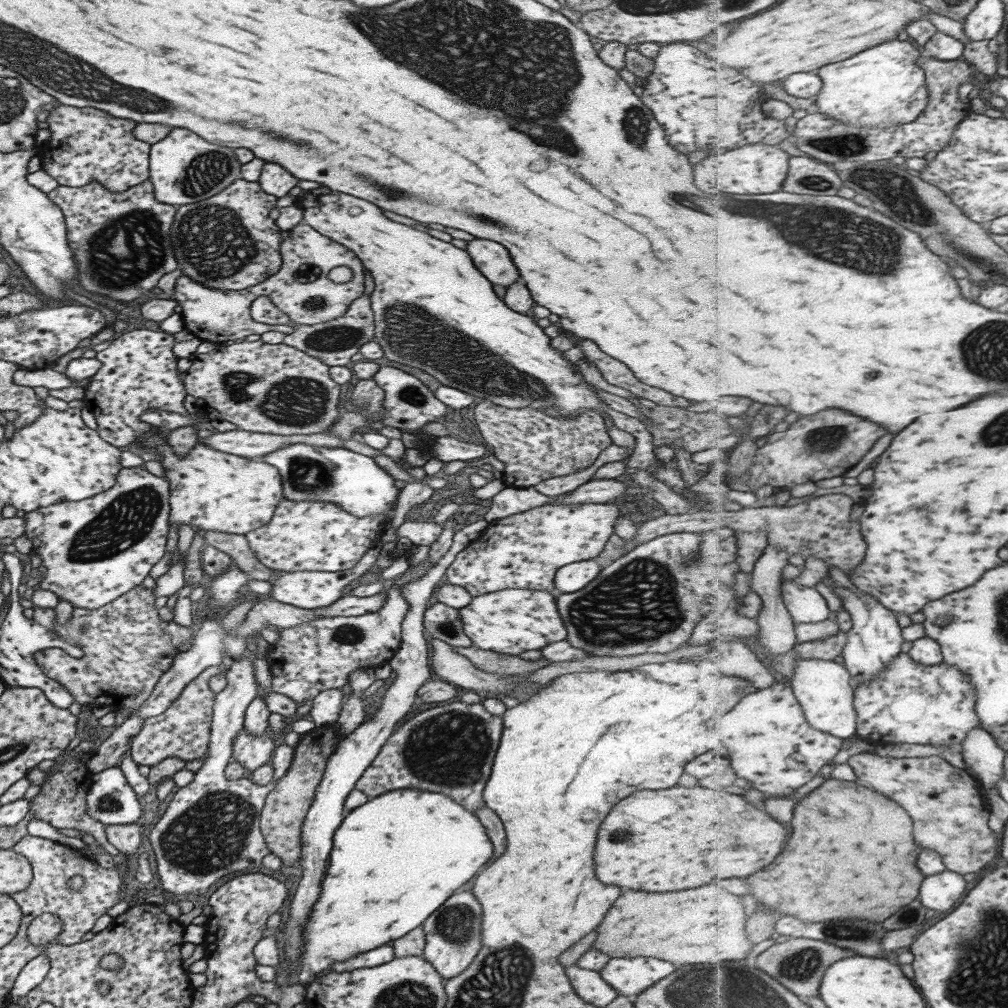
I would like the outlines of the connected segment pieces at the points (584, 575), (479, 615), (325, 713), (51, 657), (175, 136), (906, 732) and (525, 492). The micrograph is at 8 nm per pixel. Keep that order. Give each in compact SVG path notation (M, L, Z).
M592 559L562 566L556 571L554 586L559 593L578 592L598 576L604 565L601 560Z
M513 588L499 590L472 597L472 601L465 608L459 610L460 618L468 638L473 645L484 650L502 652L502 654L519 655L525 650L538 650L567 638L564 621L560 617L556 603L556 593L542 592L541 590Z
M333 688L323 690L312 699L309 713L316 727L335 724L341 713L343 696L344 688Z
M140 584L126 594L118 596L116 600L109 602L109 605L102 606L97 610L74 609L72 618L66 624L58 624L56 620L52 622L57 633L76 646L80 646L84 656L74 658L66 654L61 648L46 648L36 652L34 659L36 665L40 665L42 672L51 679L54 679L62 686L66 687L72 695L74 701L81 705L88 704L94 706L110 707L110 711L117 712L120 708L129 708L130 714L138 713L140 705L152 693L152 689L158 683L158 679L166 670L170 669L174 657L178 655L178 646L191 640L192 630L188 626L180 626L174 620L164 621L155 609L154 587L145 588Z
M172 128L166 138L151 144L149 179L158 202L182 206L212 198L222 192L232 182L241 178L241 165L234 149L208 142L190 130Z
M909 652L902 653L885 673L878 676L878 680L857 684L856 705L860 718L858 735L887 745L906 743L962 746L974 729L983 726L981 715L978 714L976 690L966 680L966 672L960 672L958 666L948 662L940 666L926 666Z
M533 486L528 488L506 487L490 500L490 509L484 518L489 522L495 522L498 519L545 505L552 499L556 501L556 498L558 496L540 494Z

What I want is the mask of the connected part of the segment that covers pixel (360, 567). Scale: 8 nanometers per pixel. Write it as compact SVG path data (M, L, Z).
M383 545L370 548L367 554L362 557L356 566L351 569L338 572L286 572L274 571L274 576L268 580L272 585L272 598L286 605L294 606L295 608L316 611L317 609L332 607L338 598L342 597L343 588L350 584L352 580L357 580L368 572L374 564L378 554L383 550Z

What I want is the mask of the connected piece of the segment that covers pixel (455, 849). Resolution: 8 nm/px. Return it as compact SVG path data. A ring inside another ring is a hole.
M411 788L392 790L369 799L362 806L352 810L348 815L345 815L343 822L334 834L333 848L329 856L327 871L320 885L320 896L314 901L312 911L308 915L308 921L304 923L300 953L300 962L302 962L300 983L306 986L312 982L316 974L331 970L336 962L346 962L346 960L350 960L358 954L374 951L376 948L392 943L410 931L417 929L439 906L442 906L446 900L456 893L456 890L474 876L477 876L484 868L484 863L490 859L490 856L492 856L492 844L477 815L465 810L464 806L460 806L458 802L454 802L446 794L426 792L426 790L412 790Z

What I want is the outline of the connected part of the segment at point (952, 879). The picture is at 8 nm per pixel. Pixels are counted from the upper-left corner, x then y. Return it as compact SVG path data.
M946 870L943 874L928 877L926 886L922 886L922 902L932 908L946 912L956 908L958 902L968 892L968 880L958 872Z

